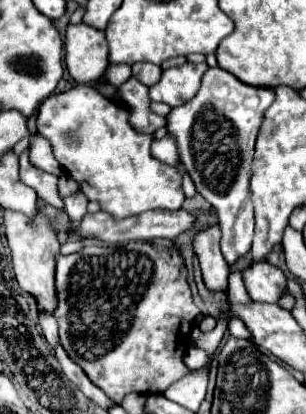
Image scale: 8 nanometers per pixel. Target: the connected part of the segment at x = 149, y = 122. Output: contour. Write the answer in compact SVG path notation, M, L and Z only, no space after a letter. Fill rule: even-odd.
M129 79L119 87L121 97L131 109L129 123L135 127L135 131L141 131L145 135L153 135L159 127L165 125L165 117L159 117L151 111L151 99L149 99L149 89L139 83L137 79Z

